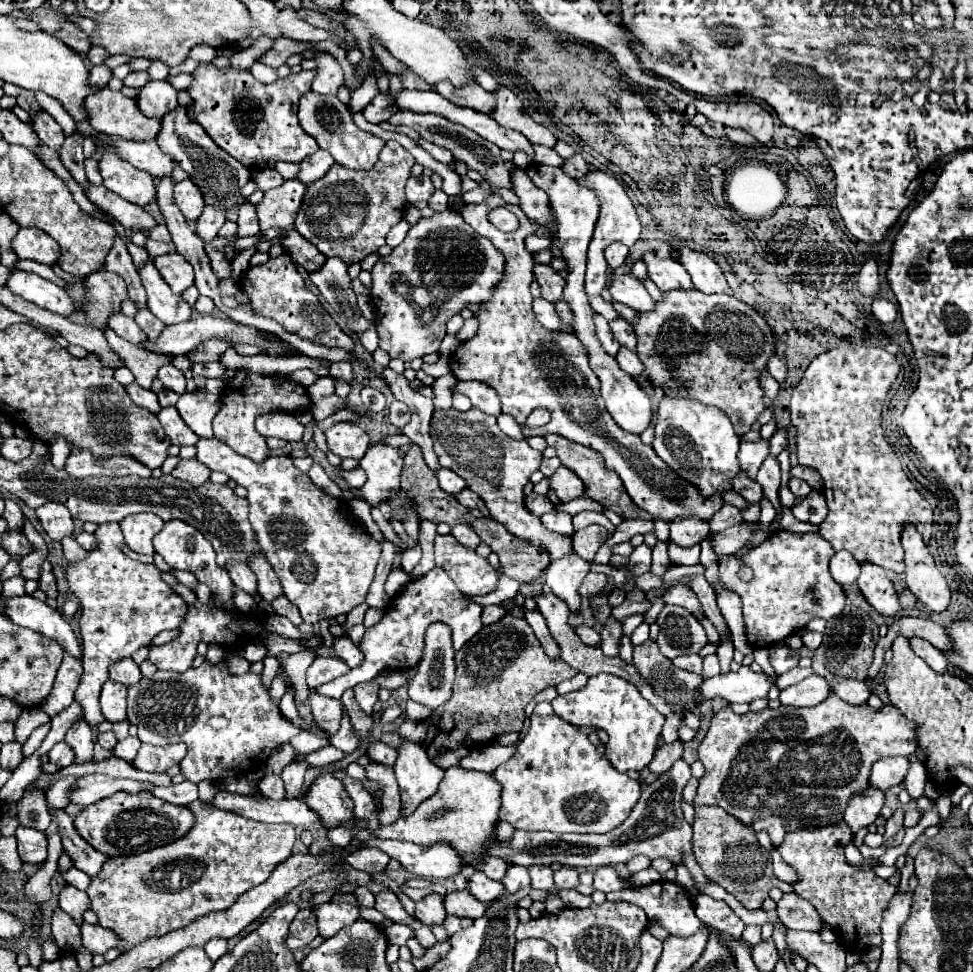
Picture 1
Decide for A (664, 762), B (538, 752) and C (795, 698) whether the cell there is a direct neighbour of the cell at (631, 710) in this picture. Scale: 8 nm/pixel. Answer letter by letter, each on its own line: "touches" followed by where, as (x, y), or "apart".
A: touches (651, 759)
B: touches (562, 717)
C: apart

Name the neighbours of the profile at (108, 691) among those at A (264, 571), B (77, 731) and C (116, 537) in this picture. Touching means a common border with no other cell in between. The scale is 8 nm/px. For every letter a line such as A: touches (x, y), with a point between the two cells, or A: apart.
A: apart
B: apart
C: touches (99, 700)

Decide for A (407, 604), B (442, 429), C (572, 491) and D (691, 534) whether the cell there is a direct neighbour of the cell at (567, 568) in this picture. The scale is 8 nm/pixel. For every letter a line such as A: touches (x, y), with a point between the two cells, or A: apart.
A: apart
B: touches (561, 557)
C: apart
D: apart

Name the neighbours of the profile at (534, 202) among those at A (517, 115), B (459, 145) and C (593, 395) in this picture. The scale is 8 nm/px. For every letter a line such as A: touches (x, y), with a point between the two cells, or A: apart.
A: apart
B: touches (511, 179)
C: touches (526, 215)

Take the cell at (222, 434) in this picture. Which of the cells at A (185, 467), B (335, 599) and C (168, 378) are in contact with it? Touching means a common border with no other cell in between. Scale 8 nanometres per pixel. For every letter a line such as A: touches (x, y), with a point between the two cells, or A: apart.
A: apart
B: touches (240, 453)
C: apart

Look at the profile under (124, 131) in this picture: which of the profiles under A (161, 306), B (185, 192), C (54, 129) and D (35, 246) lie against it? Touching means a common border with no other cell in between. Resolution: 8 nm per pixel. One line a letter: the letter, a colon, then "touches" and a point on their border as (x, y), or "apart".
A: apart
B: apart
C: apart
D: apart

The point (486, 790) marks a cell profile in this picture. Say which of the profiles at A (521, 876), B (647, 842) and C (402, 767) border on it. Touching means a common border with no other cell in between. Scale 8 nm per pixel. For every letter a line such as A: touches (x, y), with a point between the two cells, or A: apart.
A: apart
B: touches (488, 849)
C: touches (427, 797)

